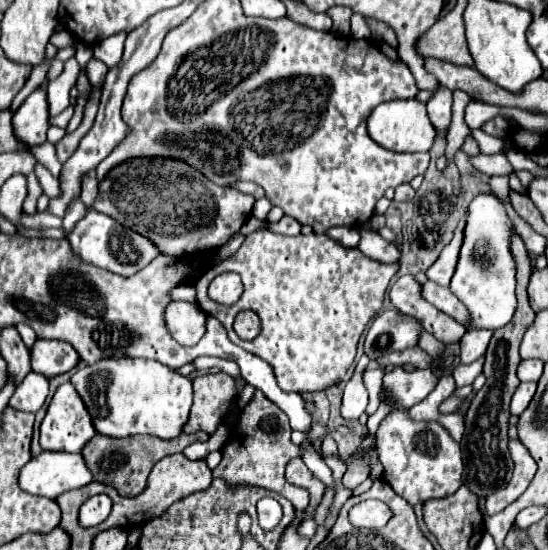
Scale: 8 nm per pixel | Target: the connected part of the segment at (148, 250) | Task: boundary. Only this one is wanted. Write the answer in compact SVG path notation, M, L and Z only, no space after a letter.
M88 210L88 214L76 224L76 228L68 234L68 242L74 248L74 252L78 252L78 256L82 256L82 260L104 268L108 272L120 274L120 276L132 276L136 272L140 272L144 266L148 266L158 254L158 246L148 240L146 236L134 232L132 228L122 226L120 222L112 220L106 214L100 214L96 210Z

